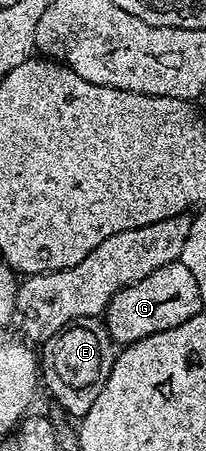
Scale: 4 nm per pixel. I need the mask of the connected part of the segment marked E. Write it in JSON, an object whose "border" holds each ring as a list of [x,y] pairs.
{"border":[[[99,317],[76,318],[70,324],[61,328],[53,338],[43,343],[42,350],[42,382],[48,385],[50,393],[58,398],[59,404],[76,420],[82,420],[94,408],[94,400],[98,400],[98,392],[106,388],[106,380],[110,380],[110,372],[116,363],[118,353],[117,343],[113,342],[108,327],[104,325]]]}

